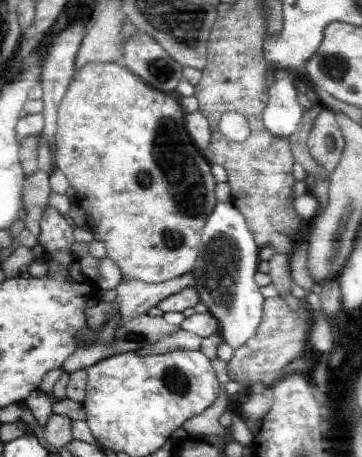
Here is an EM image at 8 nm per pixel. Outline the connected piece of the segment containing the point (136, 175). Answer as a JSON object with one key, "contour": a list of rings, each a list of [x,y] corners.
{"contour":[[[91,62],[77,70],[70,81],[66,94],[57,110],[55,121],[55,159],[56,168],[62,170],[68,179],[70,189],[76,191],[75,201],[86,214],[87,225],[96,241],[102,241],[106,249],[106,256],[111,258],[122,273],[124,279],[138,279],[148,284],[158,284],[167,280],[181,277],[182,274],[193,272],[196,258],[202,246],[201,234],[207,216],[217,203],[214,195],[216,186],[210,163],[195,147],[191,137],[185,129],[185,115],[179,101],[166,96],[165,91],[159,91],[142,81],[128,67],[116,63]]]}

